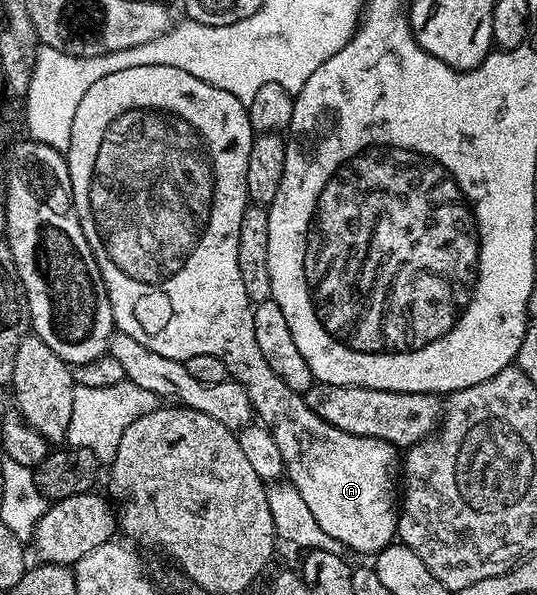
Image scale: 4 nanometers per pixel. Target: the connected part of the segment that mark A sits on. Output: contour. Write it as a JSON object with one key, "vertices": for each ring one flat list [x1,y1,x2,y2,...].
{"vertices":[[128,67,128,71,116,71,112,75,104,75,88,91,84,91,84,99,76,109,76,119,72,119,72,139,64,151,70,176,70,190,74,196,74,212,78,214,78,222,84,231,84,239,88,239,88,247,92,247,92,255,100,267,100,275,106,284,106,294,112,307,114,324,117,332,132,335,136,343,144,343,148,351,156,351,156,355,168,355,168,359,185,362,192,355,216,355,222,359,224,367,228,367,230,377,239,381,248,391,253,412,257,420,266,426,266,430,276,439,276,447,280,447,282,467,289,484,300,491,300,499,308,503,312,511,312,519,320,523,332,539,340,539,340,543,354,553,370,553,376,555,384,547,388,547,398,531,398,514,396,508,396,482,400,477,400,453,395,446,386,441,348,435,348,431,340,431,340,427,332,427,332,423,324,423,320,415,316,415,308,406,303,394,292,391,292,387,284,387,281,379,276,379,276,371,268,367,264,355,260,355,260,347,256,347,256,331,254,330,254,305,248,299,248,291,244,291,244,282,240,279,240,263,238,248,240,247,240,219,244,219,244,211,248,207,246,195,246,176,248,175,248,155,252,151,252,143,256,132,249,123,247,106,236,95,224,91,220,87,212,87,204,83,204,79,196,79,196,75,188,75,188,71,180,71,180,67]]}

